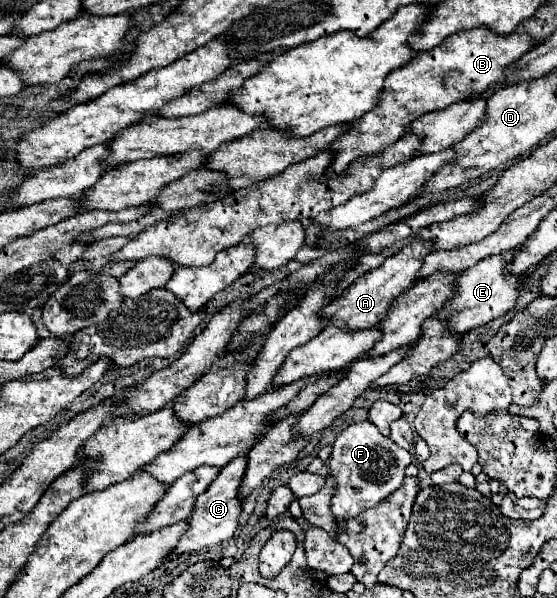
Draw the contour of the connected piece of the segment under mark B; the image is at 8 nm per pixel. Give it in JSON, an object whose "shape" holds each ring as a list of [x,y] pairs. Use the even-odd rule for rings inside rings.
{"shape":[[[470,28],[448,36],[444,44],[428,52],[416,54],[416,60],[388,76],[378,106],[356,120],[350,132],[332,142],[330,148],[336,152],[336,156],[332,160],[330,174],[342,174],[356,158],[370,158],[384,152],[384,148],[400,140],[400,136],[406,134],[408,126],[426,112],[446,108],[454,102],[468,100],[472,94],[482,94],[494,88],[496,84],[500,84],[500,80],[504,80],[504,76],[508,76],[512,64],[518,62],[520,56],[524,56],[528,50],[532,50],[532,46],[536,46],[536,40],[530,34],[512,32],[500,36],[496,32],[490,32],[490,28]]]}

